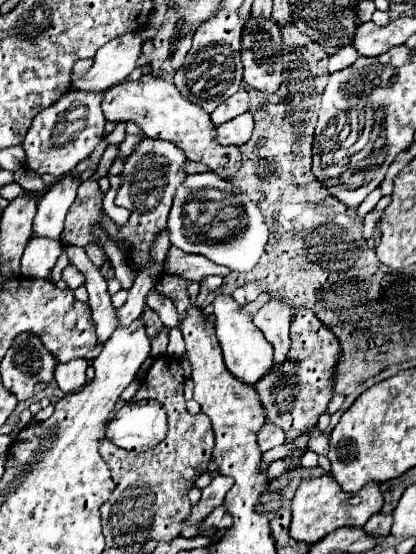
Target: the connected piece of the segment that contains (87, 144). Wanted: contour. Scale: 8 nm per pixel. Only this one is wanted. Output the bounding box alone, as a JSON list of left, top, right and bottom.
[23,92,105,176]

